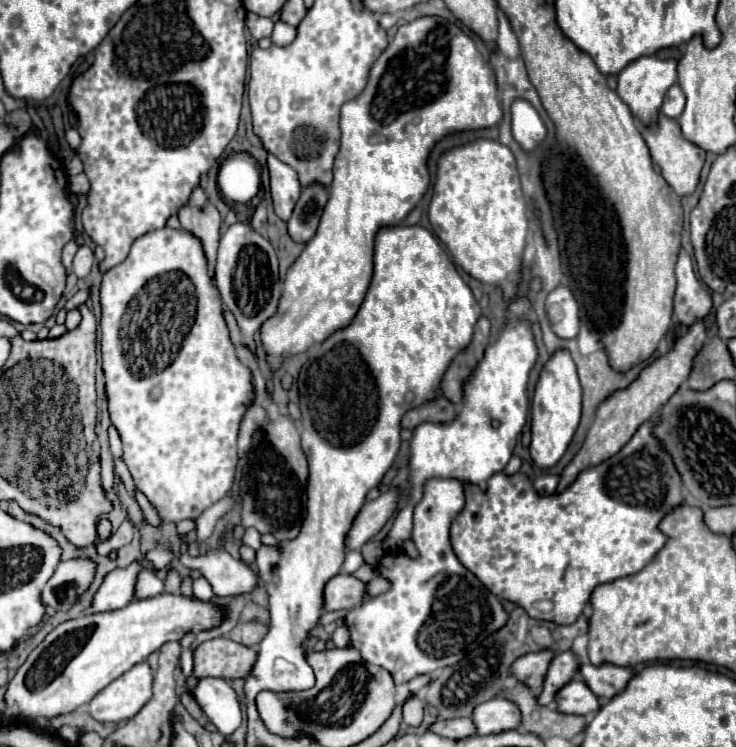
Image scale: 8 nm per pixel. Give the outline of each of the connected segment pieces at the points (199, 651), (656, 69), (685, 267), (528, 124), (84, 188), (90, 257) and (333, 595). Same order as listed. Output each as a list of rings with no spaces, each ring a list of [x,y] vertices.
[[[214,638],[202,642],[194,650],[194,678],[246,678],[256,662],[256,650],[232,642],[228,638]]]
[[[642,56],[636,58],[634,62],[630,62],[620,74],[618,74],[618,88],[616,92],[620,94],[620,98],[630,106],[632,114],[646,126],[652,124],[658,116],[660,104],[664,94],[668,92],[668,88],[672,84],[676,84],[678,74],[676,74],[676,60],[658,60],[654,56]]]
[[[682,248],[676,262],[676,294],[674,294],[676,318],[686,328],[696,320],[704,320],[710,308],[712,308],[712,298],[698,282],[694,274],[692,258]]]
[[[514,100],[512,104],[512,134],[522,148],[532,150],[546,136],[546,126],[538,112],[526,100]]]
[[[84,172],[69,177],[68,190],[76,196],[86,196],[90,189],[90,183]]]
[[[80,246],[76,256],[74,256],[74,264],[72,270],[78,278],[86,278],[90,274],[90,268],[94,264],[94,252],[88,246]]]
[[[336,574],[324,586],[324,610],[350,610],[364,600],[366,584],[350,574]]]

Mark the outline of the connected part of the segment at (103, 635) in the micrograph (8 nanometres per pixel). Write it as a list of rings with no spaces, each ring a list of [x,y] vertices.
[[[158,594],[146,600],[132,600],[128,606],[112,612],[100,612],[82,616],[76,620],[68,620],[58,624],[26,658],[26,662],[18,668],[14,678],[8,684],[4,694],[4,702],[8,708],[18,708],[18,714],[28,720],[52,720],[56,716],[74,712],[78,706],[88,704],[100,690],[104,690],[112,680],[122,676],[134,664],[144,662],[154,650],[160,650],[164,642],[180,640],[188,630],[200,632],[222,622],[222,612],[210,602],[200,602],[196,598],[186,598],[182,594]]]

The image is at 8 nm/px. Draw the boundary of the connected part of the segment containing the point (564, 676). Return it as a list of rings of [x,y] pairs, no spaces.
[[[562,652],[562,654],[554,656],[548,666],[548,672],[544,676],[542,692],[538,694],[536,702],[540,706],[548,706],[554,700],[556,690],[560,690],[560,686],[564,686],[564,682],[570,682],[574,678],[576,670],[578,670],[578,660],[574,658],[572,652]]]

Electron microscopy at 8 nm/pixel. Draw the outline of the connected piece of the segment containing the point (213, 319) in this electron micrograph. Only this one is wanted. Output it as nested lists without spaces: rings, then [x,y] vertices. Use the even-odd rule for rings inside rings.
[[[168,226],[148,232],[140,236],[132,248],[128,258],[108,270],[102,278],[100,286],[100,306],[102,306],[102,318],[100,318],[100,332],[102,332],[102,370],[106,378],[106,394],[108,394],[108,410],[110,410],[110,420],[114,428],[120,434],[122,446],[124,446],[124,456],[122,460],[126,462],[136,488],[146,494],[150,504],[158,510],[160,518],[164,522],[180,522],[186,518],[196,520],[206,508],[210,508],[214,502],[218,502],[222,496],[228,494],[234,482],[236,474],[236,438],[238,438],[238,428],[242,422],[242,416],[254,402],[254,386],[252,386],[252,374],[246,364],[242,364],[236,356],[236,348],[230,340],[228,324],[224,318],[224,304],[222,298],[214,286],[214,280],[208,274],[208,260],[204,254],[202,240],[196,238],[192,232],[178,228],[172,230]]]

